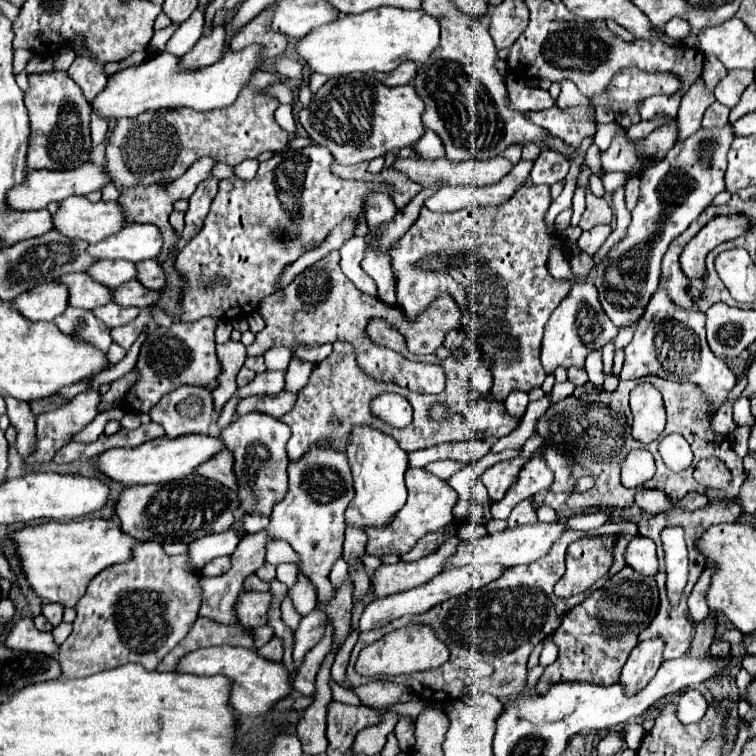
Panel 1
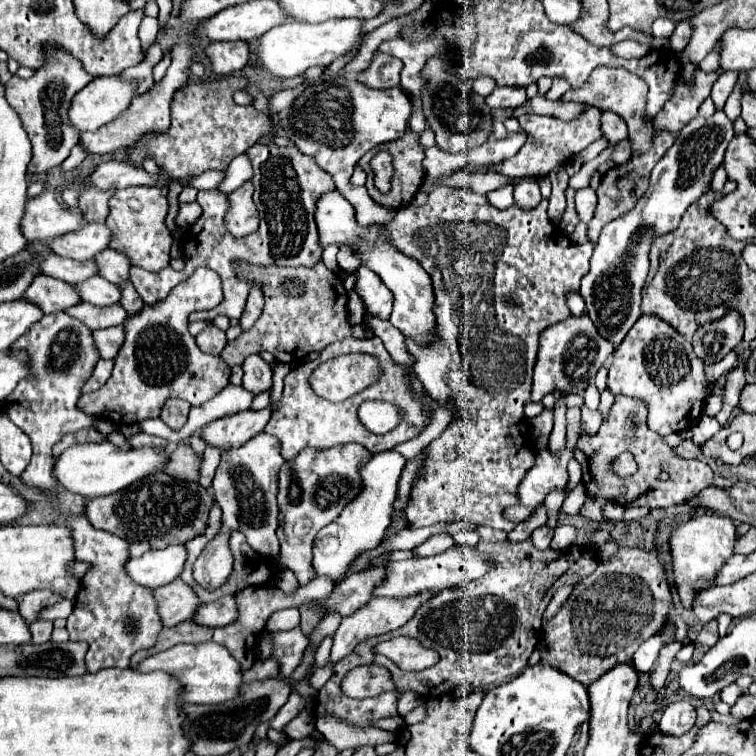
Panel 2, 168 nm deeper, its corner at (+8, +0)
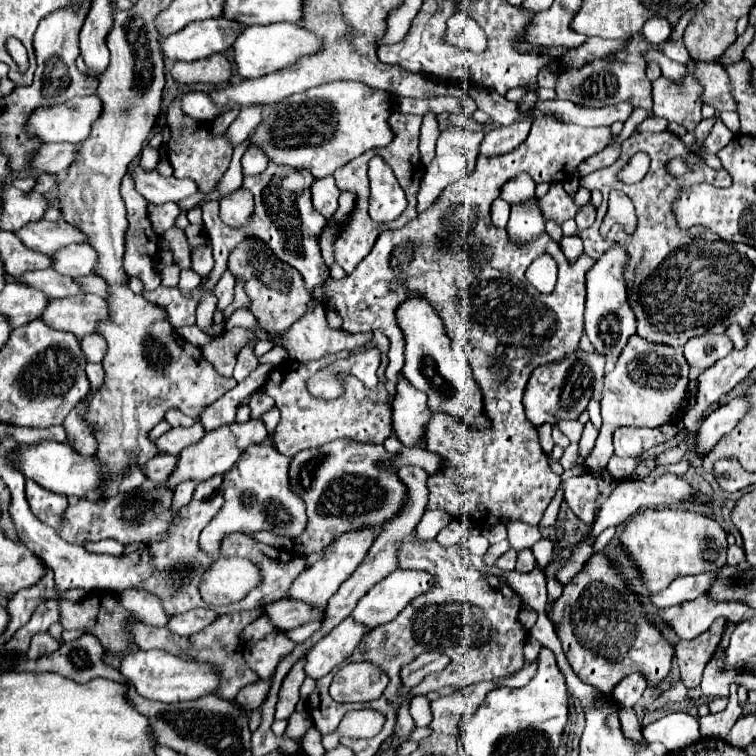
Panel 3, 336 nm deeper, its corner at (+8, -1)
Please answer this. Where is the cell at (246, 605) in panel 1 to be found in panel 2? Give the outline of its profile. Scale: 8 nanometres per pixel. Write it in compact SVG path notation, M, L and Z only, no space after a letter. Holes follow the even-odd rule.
M225 595L213 603L205 603L197 611L195 623L207 625L207 627L225 627L225 625L235 623L237 617L239 617L237 599L233 595Z

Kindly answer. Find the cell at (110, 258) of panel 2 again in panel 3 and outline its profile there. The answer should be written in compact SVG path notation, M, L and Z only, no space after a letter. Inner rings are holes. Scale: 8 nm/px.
M71 244L55 254L51 258L51 268L65 276L85 276L91 274L91 266L95 266L95 250L91 250L85 244Z

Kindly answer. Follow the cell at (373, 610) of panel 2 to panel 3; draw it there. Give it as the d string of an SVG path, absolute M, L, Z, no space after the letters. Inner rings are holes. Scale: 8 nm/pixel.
M345 618L309 650L309 654L305 656L305 674L313 680L319 680L333 668L341 666L353 654L363 634L367 634L363 626L351 622L351 618Z

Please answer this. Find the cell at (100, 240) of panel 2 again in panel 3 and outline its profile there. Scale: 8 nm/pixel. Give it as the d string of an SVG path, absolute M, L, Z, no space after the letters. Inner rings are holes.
M37 220L37 222L27 222L23 228L15 232L19 240L41 254L53 254L55 250L67 246L67 244L81 244L85 242L81 230L75 230L75 226L67 226L67 222L47 222L47 220Z

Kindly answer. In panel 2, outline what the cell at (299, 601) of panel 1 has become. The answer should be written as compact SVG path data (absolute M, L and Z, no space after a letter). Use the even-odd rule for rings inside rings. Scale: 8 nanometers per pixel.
M289 607L283 611L275 611L267 623L267 629L269 631L287 631L287 629L297 627L297 625L299 625L299 609Z

